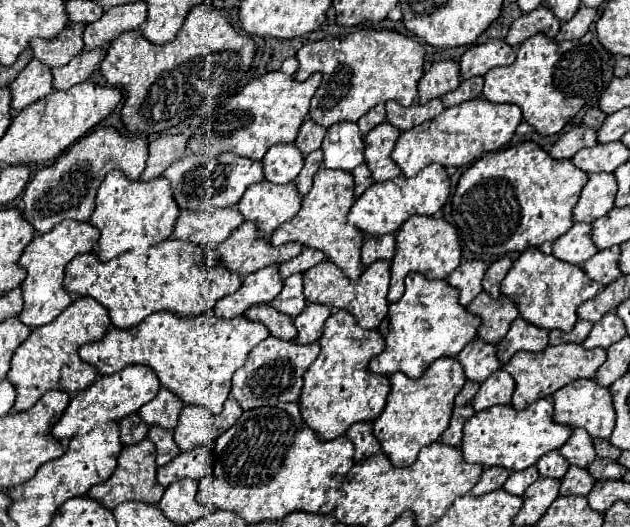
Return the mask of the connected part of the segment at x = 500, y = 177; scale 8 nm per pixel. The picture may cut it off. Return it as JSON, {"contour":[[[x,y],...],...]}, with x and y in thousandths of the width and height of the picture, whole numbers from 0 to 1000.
{"contour":[[[825,269],[768,292],[737,323],[717,376],[717,410],[730,455],[752,482],[781,490],[879,459],[911,425],[908,395],[930,342],[933,330],[914,319],[908,304],[879,304],[851,269]]]}

